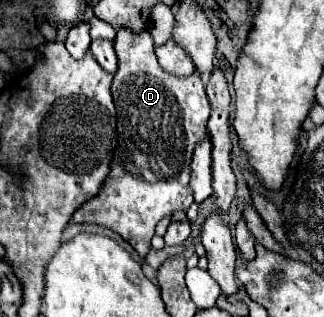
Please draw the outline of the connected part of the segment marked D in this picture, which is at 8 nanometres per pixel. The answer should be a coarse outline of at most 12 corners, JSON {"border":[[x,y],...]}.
{"border":[[118,30],[120,142],[72,222],[144,258],[194,202],[204,80],[168,76],[148,32]]}

